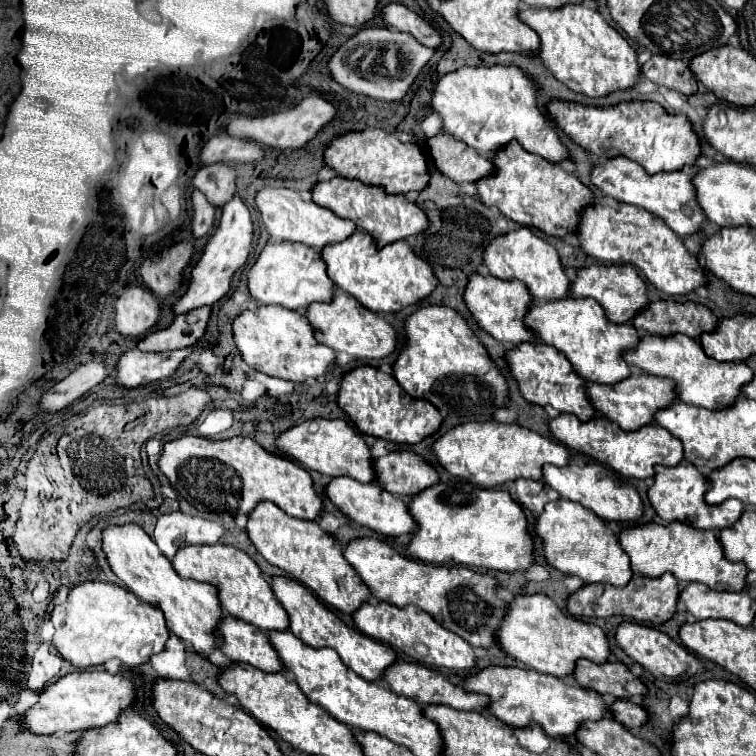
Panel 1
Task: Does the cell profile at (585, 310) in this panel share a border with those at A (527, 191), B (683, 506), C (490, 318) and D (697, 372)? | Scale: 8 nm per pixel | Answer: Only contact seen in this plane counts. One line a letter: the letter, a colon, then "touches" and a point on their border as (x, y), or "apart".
A: apart
B: apart
C: touches (526, 325)
D: touches (625, 350)

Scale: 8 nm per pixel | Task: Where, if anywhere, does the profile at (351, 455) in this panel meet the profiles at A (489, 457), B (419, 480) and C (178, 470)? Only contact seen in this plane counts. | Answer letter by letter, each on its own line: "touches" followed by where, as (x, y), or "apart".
A: apart
B: touches (373, 469)
C: touches (293, 460)

